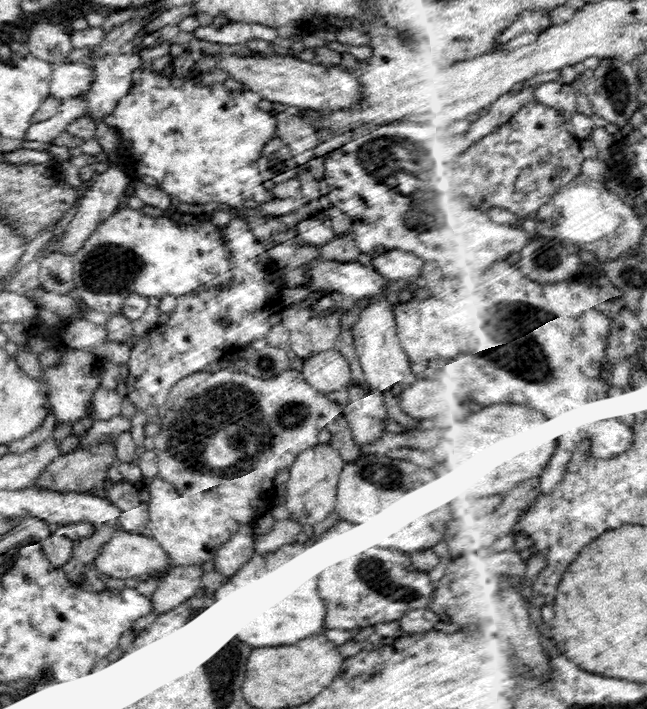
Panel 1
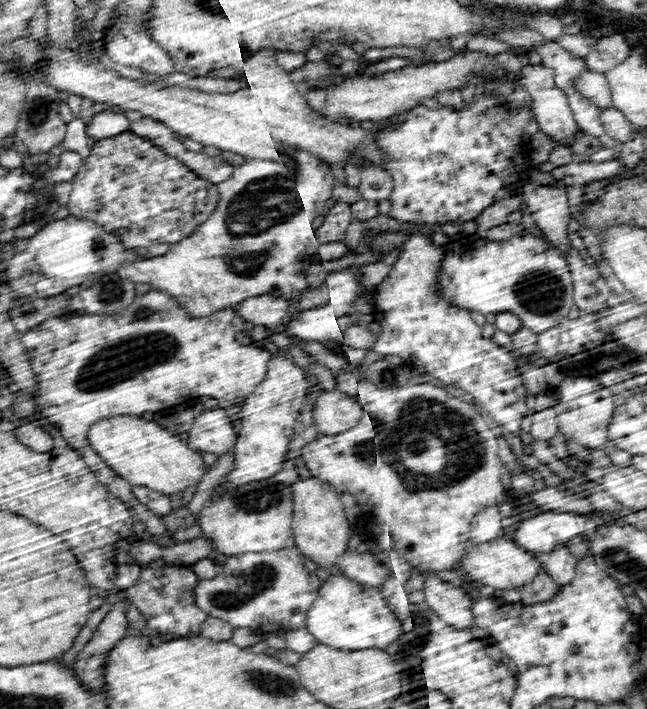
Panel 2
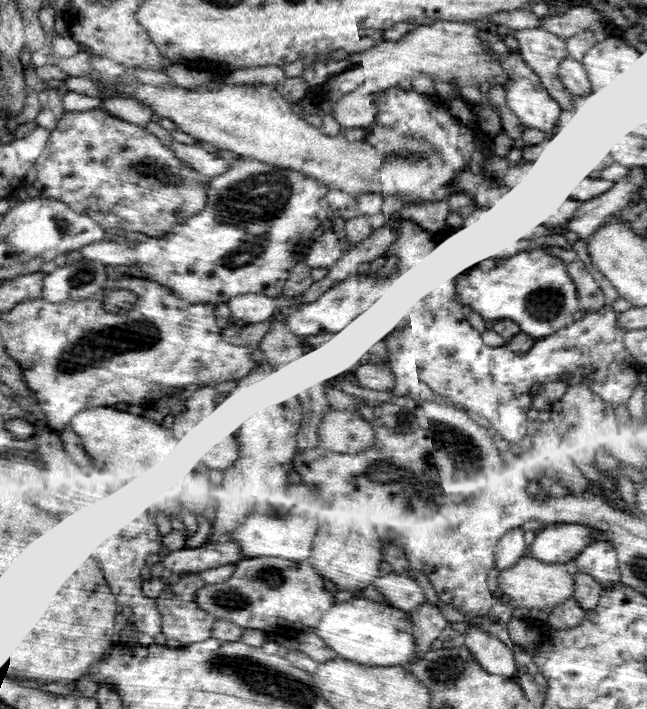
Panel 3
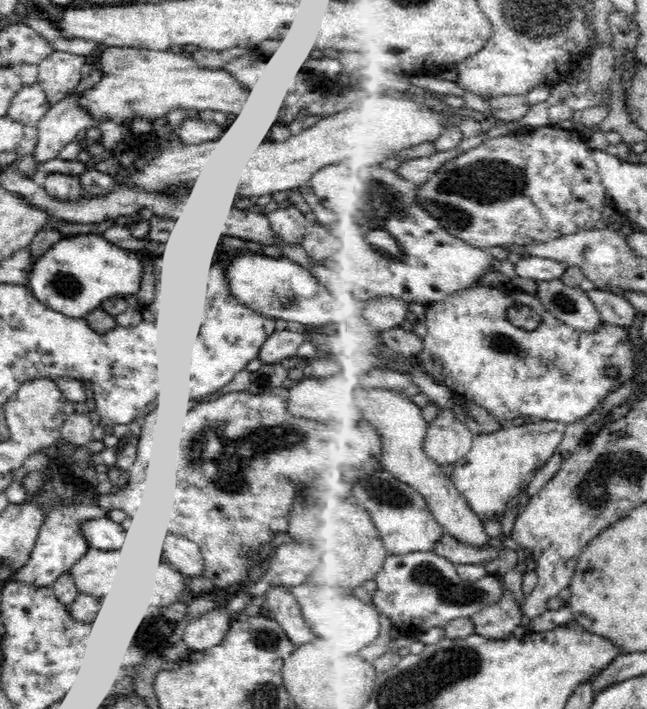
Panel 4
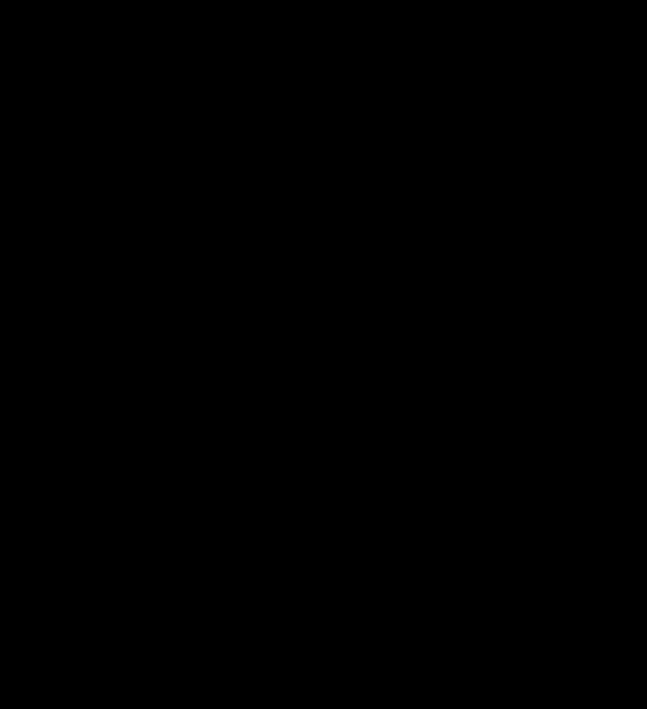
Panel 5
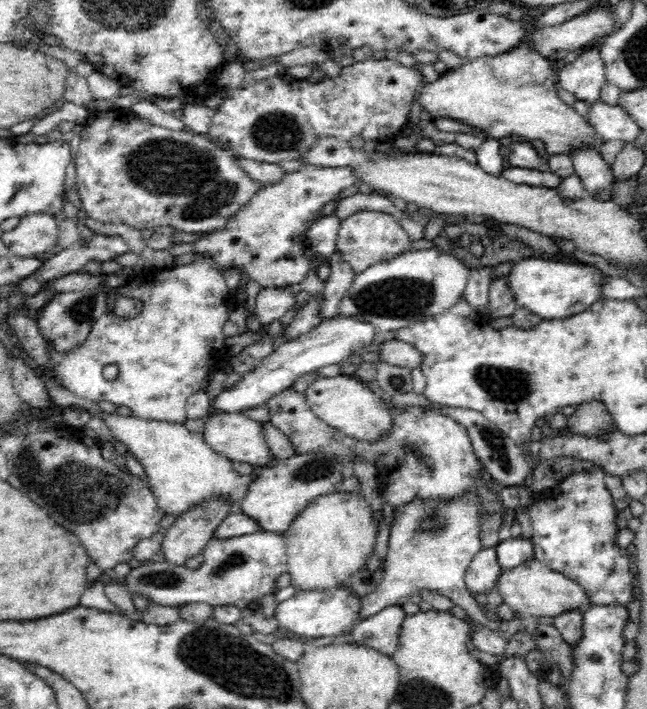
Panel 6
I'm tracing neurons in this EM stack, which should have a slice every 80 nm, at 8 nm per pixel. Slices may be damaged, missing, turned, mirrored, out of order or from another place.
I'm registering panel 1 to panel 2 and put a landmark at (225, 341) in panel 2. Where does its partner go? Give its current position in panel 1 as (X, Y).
(433, 296)

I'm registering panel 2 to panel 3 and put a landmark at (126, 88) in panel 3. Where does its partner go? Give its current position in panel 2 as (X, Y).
(153, 105)

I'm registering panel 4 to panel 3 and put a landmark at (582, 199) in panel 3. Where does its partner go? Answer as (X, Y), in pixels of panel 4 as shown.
(43, 180)

